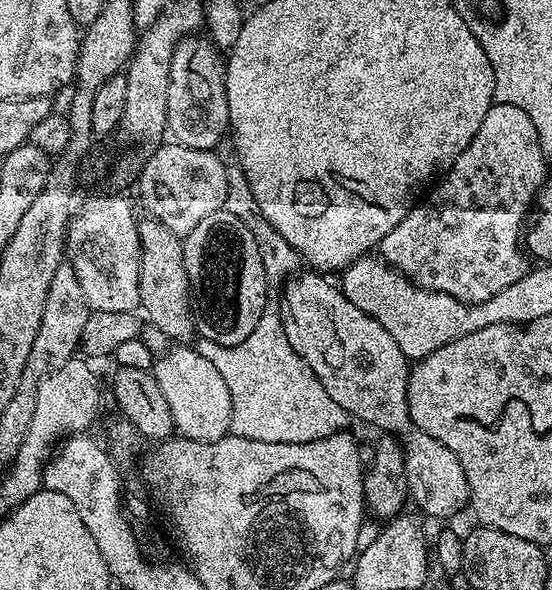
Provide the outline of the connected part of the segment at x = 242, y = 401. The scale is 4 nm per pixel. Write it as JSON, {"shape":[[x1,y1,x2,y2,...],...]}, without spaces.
{"shape":[[269,294,264,299,264,309,258,318,258,326,238,346,222,346,218,342,197,339,196,352,204,360,209,360,211,371,222,374,226,378,226,390,230,390,232,399,231,435,250,438,258,442,310,442,323,436,332,436,345,427,346,413,330,394,318,382,314,370,306,366,304,359,296,353,294,346,284,333,284,317,281,305,275,295]]}

